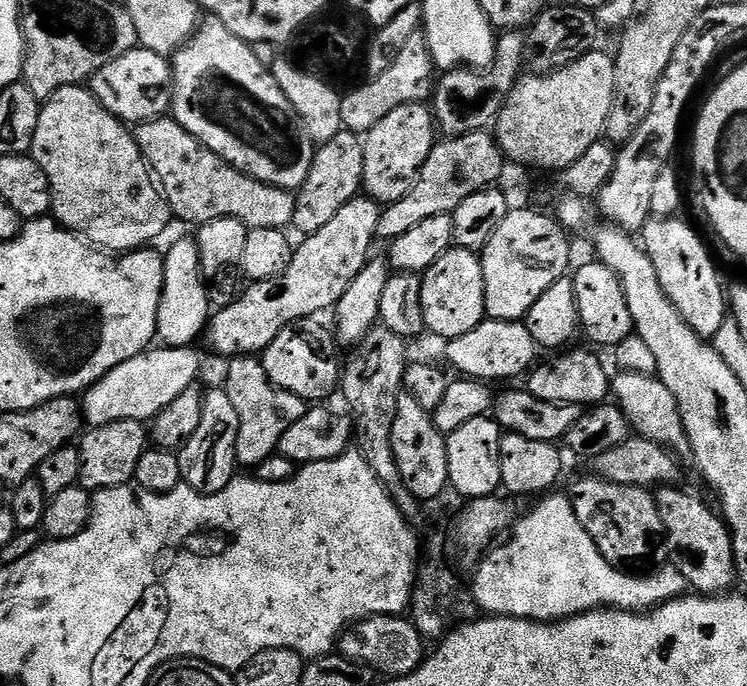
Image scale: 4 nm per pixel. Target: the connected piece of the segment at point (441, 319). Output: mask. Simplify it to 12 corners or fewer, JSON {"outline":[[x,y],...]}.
{"outline":[[453,246],[423,273],[424,327],[444,342],[486,318],[484,261]]}

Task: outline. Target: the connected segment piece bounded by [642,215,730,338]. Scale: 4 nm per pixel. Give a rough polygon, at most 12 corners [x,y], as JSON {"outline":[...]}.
{"outline":[[679,215],[642,247],[684,321],[713,338],[730,300],[704,240]]}

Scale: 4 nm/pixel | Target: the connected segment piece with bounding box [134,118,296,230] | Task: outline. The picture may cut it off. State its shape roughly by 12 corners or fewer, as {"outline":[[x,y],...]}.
{"outline":[[175,118],[134,128],[177,221],[287,229],[296,197]]}

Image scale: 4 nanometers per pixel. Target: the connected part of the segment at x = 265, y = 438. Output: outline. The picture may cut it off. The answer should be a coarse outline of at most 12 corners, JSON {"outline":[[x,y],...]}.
{"outline":[[259,355],[229,359],[237,465],[255,470],[310,407]]}

